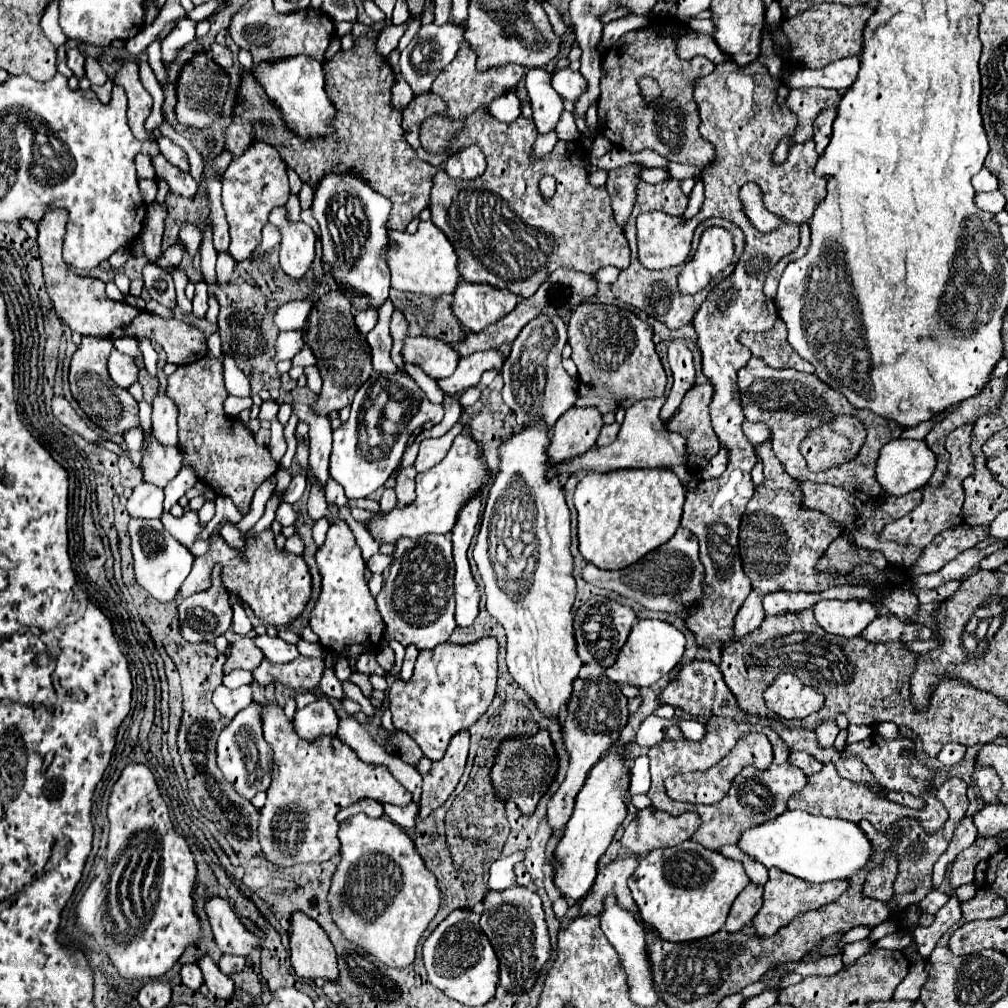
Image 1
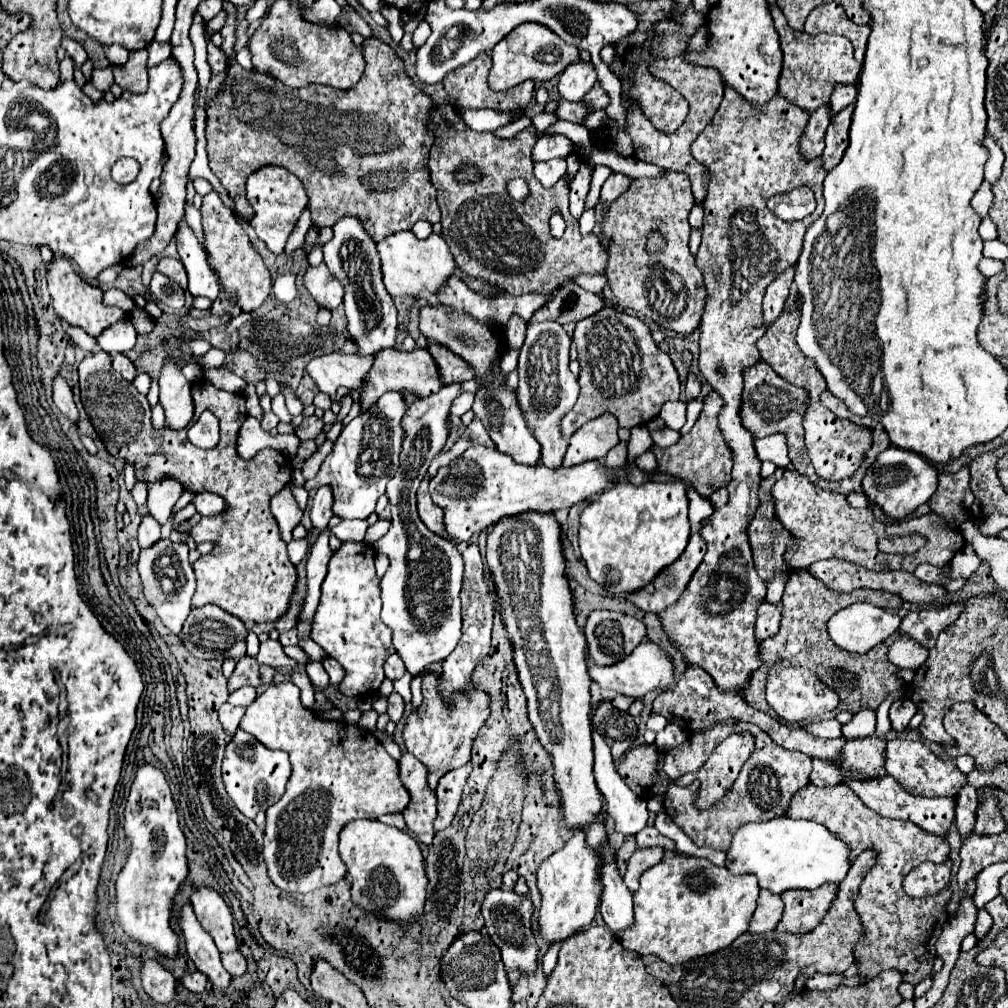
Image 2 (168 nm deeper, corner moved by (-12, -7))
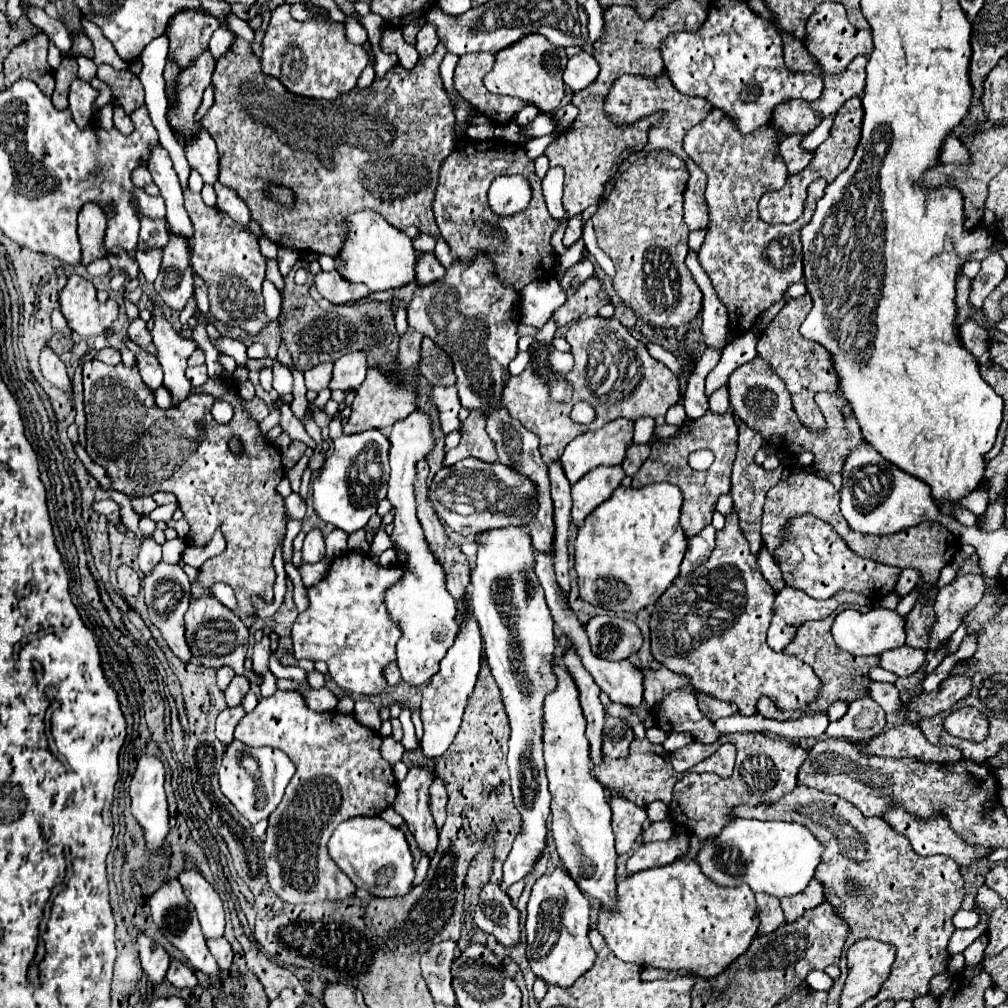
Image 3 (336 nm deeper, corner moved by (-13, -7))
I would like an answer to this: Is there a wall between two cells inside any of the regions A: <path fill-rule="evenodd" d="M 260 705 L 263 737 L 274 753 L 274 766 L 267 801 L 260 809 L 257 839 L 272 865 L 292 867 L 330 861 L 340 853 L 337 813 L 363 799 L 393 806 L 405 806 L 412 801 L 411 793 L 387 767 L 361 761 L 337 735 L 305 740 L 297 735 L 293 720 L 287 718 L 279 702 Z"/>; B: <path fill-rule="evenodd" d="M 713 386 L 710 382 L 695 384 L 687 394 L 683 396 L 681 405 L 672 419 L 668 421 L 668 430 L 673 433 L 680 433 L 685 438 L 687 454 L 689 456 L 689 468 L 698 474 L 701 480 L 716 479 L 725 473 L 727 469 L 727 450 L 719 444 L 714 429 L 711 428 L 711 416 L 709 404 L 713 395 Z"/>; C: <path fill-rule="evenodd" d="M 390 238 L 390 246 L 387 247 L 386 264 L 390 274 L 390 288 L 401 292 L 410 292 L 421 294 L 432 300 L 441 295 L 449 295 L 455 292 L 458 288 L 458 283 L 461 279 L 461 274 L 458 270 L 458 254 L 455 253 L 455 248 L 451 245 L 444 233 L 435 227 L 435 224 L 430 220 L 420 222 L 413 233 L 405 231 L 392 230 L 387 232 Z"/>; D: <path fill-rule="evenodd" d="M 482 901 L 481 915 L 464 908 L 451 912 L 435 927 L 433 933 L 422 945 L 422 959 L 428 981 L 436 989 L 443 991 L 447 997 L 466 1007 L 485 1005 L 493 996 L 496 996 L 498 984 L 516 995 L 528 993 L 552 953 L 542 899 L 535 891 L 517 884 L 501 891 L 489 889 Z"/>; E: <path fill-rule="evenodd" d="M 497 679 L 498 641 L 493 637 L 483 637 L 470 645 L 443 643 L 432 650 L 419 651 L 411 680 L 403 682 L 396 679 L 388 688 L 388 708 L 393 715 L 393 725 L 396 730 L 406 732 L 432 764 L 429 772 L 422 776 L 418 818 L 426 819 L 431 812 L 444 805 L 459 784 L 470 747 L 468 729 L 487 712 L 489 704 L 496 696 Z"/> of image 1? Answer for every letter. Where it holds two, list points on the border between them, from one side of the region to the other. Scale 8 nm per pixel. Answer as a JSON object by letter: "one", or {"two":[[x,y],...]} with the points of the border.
{"A":"one","B":{"two":[[720,445],[716,453],[698,473]]},"C":"one","D":{"two":[[480,915],[478,924],[496,955],[500,983]]},"E":{"two":[[467,731],[457,732],[450,739],[442,757],[431,763]]}}

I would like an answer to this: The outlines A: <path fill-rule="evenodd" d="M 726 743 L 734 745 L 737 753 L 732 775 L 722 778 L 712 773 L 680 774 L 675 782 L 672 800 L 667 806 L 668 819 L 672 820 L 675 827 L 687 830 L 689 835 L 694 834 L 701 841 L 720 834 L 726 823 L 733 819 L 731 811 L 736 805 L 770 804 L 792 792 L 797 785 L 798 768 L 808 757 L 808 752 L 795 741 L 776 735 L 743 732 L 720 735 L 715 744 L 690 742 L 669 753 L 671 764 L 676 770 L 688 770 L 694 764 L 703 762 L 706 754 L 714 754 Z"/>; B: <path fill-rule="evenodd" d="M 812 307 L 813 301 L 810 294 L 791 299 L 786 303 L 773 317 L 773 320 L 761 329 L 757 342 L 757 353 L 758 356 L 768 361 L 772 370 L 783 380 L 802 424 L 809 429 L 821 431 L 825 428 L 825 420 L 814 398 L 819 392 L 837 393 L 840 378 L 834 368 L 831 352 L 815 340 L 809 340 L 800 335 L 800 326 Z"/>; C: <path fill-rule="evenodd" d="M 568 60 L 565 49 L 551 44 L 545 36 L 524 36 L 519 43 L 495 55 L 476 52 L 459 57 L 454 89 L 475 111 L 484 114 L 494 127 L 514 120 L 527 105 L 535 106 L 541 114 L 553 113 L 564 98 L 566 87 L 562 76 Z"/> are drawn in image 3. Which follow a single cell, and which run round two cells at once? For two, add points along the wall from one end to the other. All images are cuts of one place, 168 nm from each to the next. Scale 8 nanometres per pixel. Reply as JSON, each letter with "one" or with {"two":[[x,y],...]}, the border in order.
{"A":"one","B":"one","C":{"two":[[495,55],[493,65],[483,76],[483,85],[494,94],[513,95],[526,105]]}}

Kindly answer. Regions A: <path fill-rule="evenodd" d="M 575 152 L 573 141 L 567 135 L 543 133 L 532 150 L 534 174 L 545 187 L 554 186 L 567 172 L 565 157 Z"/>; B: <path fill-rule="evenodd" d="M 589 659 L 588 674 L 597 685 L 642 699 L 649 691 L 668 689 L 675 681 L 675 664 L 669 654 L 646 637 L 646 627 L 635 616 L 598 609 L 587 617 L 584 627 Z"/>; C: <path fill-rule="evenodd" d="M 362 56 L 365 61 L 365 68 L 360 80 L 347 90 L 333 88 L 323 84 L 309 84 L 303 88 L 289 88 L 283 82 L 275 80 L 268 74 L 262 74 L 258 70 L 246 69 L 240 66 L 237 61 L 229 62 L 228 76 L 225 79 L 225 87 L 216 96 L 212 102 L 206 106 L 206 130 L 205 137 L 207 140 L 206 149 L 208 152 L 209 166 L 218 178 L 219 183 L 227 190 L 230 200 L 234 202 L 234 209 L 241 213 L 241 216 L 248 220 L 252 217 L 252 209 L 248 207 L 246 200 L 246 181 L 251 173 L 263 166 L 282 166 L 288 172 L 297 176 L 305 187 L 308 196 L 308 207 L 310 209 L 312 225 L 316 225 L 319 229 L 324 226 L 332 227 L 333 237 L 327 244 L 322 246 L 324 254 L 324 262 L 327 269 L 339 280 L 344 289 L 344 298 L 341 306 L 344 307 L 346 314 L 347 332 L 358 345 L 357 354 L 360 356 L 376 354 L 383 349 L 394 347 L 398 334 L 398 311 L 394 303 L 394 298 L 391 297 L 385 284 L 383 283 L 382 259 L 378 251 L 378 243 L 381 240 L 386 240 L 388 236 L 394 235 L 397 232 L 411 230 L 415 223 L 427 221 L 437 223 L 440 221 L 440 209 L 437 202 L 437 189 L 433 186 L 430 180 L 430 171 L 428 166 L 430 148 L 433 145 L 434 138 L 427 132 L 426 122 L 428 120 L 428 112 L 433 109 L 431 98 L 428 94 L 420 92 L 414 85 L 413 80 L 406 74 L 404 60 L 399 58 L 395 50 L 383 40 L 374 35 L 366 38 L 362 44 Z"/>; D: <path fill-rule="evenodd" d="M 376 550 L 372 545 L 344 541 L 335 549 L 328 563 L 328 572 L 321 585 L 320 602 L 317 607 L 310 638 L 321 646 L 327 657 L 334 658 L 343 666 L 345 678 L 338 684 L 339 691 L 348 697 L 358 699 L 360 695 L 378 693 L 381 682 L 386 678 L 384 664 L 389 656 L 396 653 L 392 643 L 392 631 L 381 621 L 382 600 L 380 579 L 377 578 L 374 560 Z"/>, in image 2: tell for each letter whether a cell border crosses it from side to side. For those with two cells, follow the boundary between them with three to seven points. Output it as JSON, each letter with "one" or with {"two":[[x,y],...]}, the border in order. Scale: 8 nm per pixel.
{"A":{"two":[[564,157],[559,156],[551,159],[537,160],[534,163]]},"B":{"two":[[646,637],[629,655],[617,663],[602,666],[596,665],[591,661],[589,662]]},"C":{"two":[[332,227],[340,217],[354,215],[365,222],[369,234],[378,242]]},"D":"one"}

